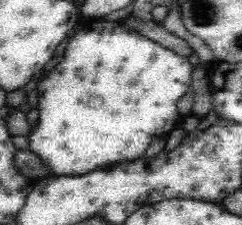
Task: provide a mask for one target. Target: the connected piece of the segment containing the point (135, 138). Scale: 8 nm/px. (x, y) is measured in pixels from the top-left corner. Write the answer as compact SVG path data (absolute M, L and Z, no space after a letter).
M100 19L90 21L68 43L62 63L56 65L52 75L48 75L36 89L38 95L34 97L38 97L40 115L28 135L28 147L42 159L52 175L86 175L112 163L132 163L132 159L144 155L148 145L178 125L180 113L176 101L188 93L192 71L188 57L164 49L126 25Z

